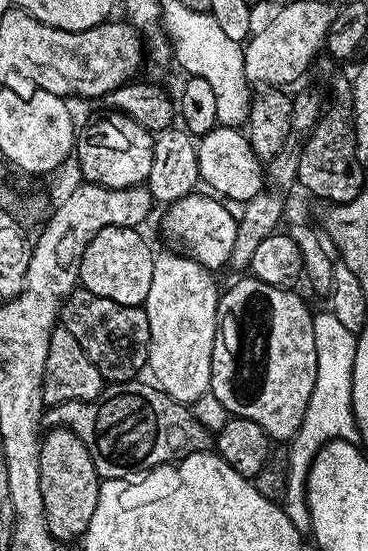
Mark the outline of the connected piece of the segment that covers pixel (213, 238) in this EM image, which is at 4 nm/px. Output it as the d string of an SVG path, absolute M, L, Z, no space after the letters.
M202 192L190 193L166 206L167 214L163 217L163 237L171 244L168 246L172 250L200 261L206 269L219 271L222 265L226 266L230 262L233 255L233 243L237 240L239 223L236 214L231 214L226 209L228 206L218 196Z

